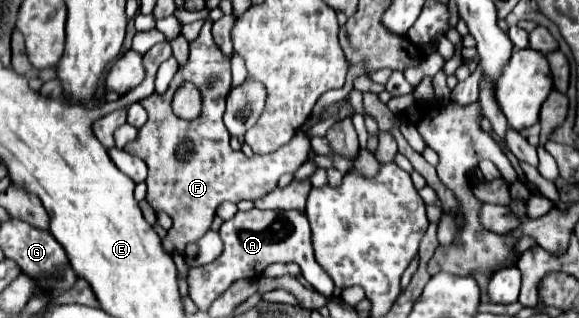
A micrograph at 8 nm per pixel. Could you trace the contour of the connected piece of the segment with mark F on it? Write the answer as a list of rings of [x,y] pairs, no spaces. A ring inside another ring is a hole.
[[[211,19],[203,23],[199,37],[189,45],[187,63],[179,65],[177,71],[181,81],[191,81],[201,91],[203,95],[201,117],[185,121],[171,111],[173,91],[177,89],[177,75],[175,75],[165,93],[155,91],[139,101],[147,111],[149,119],[139,129],[137,139],[125,145],[125,151],[135,153],[149,167],[147,203],[157,211],[163,209],[173,219],[173,227],[161,241],[163,249],[169,255],[173,255],[173,251],[179,251],[183,255],[189,243],[201,239],[213,223],[215,209],[223,201],[239,203],[241,199],[259,199],[267,195],[277,187],[279,177],[283,173],[295,173],[307,161],[309,153],[309,139],[303,135],[303,131],[297,131],[287,145],[267,155],[247,157],[243,151],[233,151],[229,147],[229,131],[223,125],[223,111],[225,111],[225,97],[231,89],[231,65],[229,57],[215,45],[211,25],[213,25]]]

